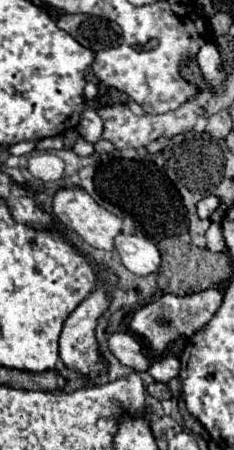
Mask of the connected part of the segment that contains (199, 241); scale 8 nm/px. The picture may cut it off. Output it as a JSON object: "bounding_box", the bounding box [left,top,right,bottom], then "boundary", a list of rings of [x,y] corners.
{"bounding_box":[189,214,209,246],"boundary":[[[189,214],[189,234],[195,246],[205,246],[205,232],[209,224],[209,220],[201,220],[197,214]]]}

